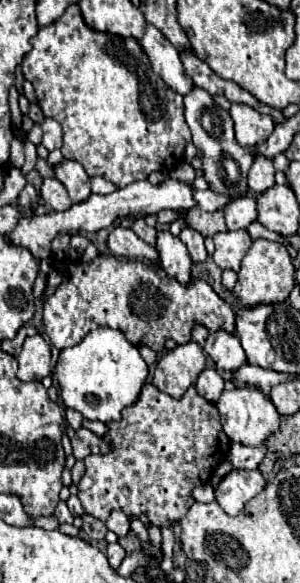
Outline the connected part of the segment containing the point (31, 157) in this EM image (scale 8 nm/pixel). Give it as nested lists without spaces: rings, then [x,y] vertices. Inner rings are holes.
[[[25,138],[23,140],[23,146],[25,146],[25,164],[21,166],[21,174],[29,174],[33,168],[35,168],[35,162],[37,162],[37,152],[35,152],[35,146]]]

